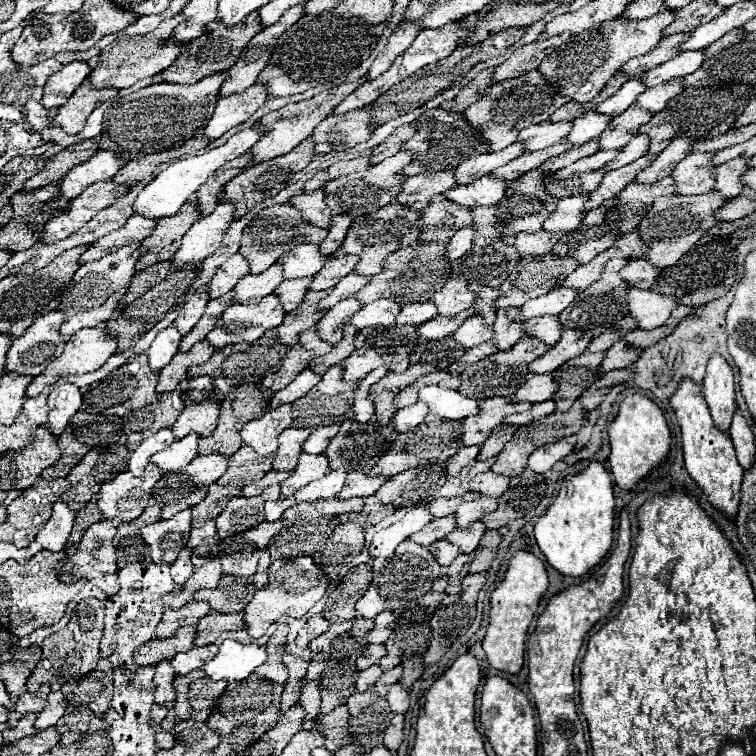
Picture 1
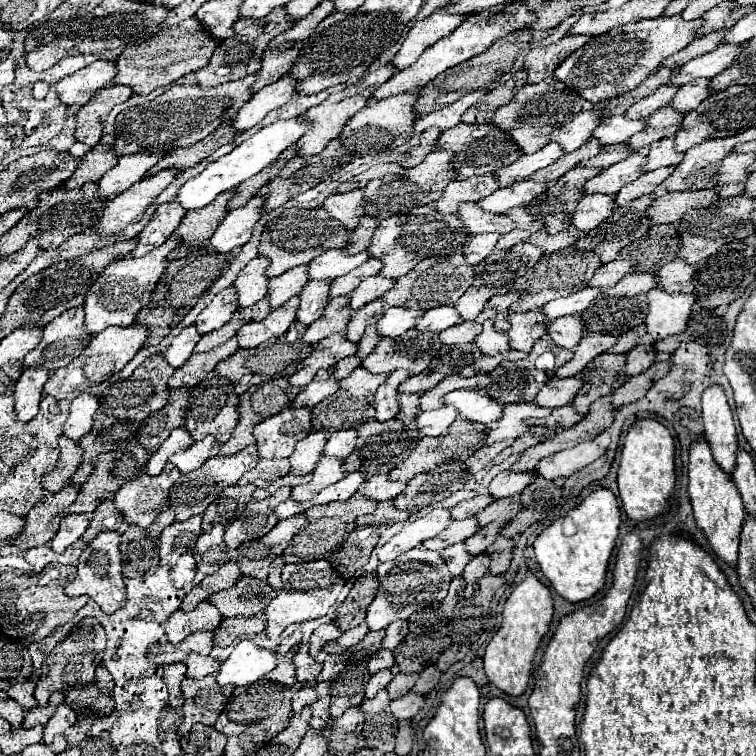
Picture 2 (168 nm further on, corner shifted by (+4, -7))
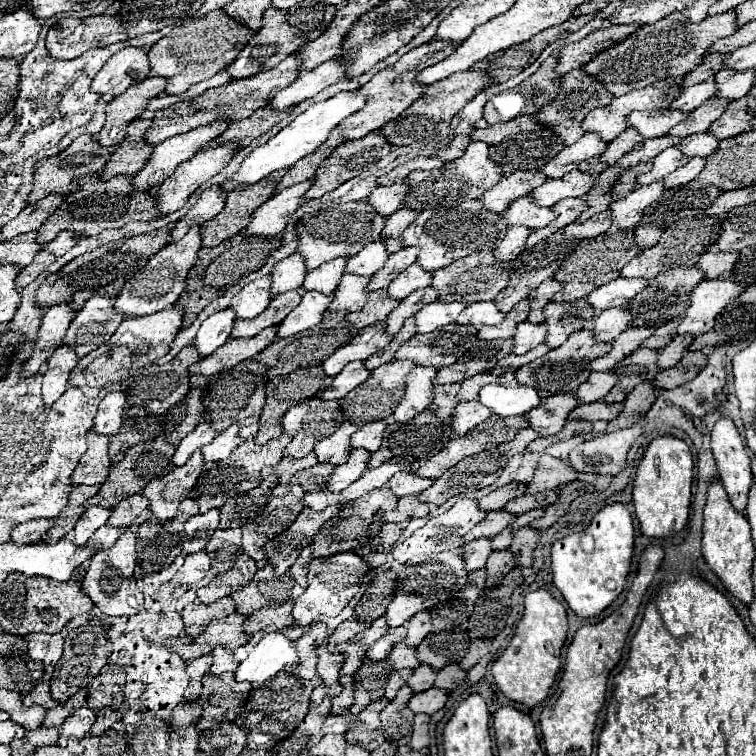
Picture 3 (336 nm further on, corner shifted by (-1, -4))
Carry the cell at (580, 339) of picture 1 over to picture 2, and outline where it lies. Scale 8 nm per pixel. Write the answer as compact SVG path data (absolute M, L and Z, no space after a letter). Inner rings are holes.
M584 334L580 344L574 348L574 358L560 366L556 370L556 378L568 378L568 376L576 376L580 370L586 368L586 364L590 360L594 360L598 354L606 352L612 344L616 344L614 336L608 334Z

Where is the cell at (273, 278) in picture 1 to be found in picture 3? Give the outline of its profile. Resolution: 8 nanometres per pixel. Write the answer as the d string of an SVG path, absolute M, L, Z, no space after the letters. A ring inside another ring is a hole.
M347 257L345 259L333 259L325 265L321 265L319 269L309 271L303 289L317 289L321 293L331 295L333 289L337 289L337 281L341 281L341 277L345 275L345 265L347 265Z

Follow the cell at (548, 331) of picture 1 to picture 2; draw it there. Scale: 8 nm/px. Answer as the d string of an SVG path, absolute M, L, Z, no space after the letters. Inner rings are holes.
M560 316L556 320L548 320L548 338L560 348L574 350L584 332L584 324L578 316Z

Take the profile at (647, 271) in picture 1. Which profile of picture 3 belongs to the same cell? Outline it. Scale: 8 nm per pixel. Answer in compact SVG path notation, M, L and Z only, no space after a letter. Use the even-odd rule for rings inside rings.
M705 253L701 255L697 267L705 271L707 279L729 279L733 273L733 267L739 263L739 253Z

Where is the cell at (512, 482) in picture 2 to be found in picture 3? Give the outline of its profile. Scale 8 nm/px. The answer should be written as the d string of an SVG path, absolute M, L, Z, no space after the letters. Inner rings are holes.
M549 457L541 461L541 467L537 469L533 481L529 483L527 493L539 493L539 491L547 491L547 489L557 489L559 485L571 483L579 477L579 473L565 461L561 459L553 459Z

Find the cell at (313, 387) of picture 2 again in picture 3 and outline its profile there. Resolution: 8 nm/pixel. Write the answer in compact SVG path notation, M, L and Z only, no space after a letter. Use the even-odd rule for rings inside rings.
M353 361L345 365L345 369L333 379L333 385L327 387L319 397L323 399L341 399L349 391L353 391L357 385L361 385L365 379L369 379L369 369L365 367L363 361Z

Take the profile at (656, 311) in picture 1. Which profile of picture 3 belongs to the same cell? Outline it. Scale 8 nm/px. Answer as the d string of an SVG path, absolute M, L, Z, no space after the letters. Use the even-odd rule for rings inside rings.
M709 279L697 285L691 293L691 305L685 313L685 317L679 319L679 333L707 333L713 329L715 319L721 315L721 311L733 303L741 293L743 285L737 281L725 281L725 279Z

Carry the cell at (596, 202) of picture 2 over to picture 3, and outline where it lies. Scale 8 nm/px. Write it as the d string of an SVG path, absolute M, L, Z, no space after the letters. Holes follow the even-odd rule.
M657 181L657 183L651 183L651 185L637 187L625 199L619 199L619 201L611 203L613 225L617 225L621 229L629 229L629 227L639 225L641 219L643 219L645 209L651 203L655 203L663 193L665 193L665 183Z

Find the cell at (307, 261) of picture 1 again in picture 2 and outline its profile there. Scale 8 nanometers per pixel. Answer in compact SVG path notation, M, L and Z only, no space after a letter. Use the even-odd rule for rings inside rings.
M328 250L316 256L316 260L308 264L308 276L312 280L332 280L332 278L348 274L350 270L354 270L368 258L370 258L368 252L358 252L350 256L350 254L344 254L342 250Z

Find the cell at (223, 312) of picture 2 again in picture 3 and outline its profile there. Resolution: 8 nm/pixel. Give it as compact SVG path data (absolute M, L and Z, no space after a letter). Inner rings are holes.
M261 277L261 279L255 279L253 283L245 285L237 293L237 297L233 297L231 309L235 309L239 319L253 319L267 309L271 299L273 299L271 281L269 281L269 277Z

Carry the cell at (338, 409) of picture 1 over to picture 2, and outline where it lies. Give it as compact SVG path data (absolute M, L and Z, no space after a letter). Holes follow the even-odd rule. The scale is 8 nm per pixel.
M354 368L350 376L340 380L338 392L322 400L312 408L312 430L326 430L326 432L336 432L340 428L350 428L360 422L372 420L374 418L374 406L372 398L376 388L386 380L388 374L370 374L364 368Z

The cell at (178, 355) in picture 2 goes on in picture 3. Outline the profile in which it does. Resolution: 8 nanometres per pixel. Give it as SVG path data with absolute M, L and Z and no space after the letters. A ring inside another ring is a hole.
M233 309L219 311L219 313L211 315L209 319L205 319L199 333L197 333L197 339L195 339L195 345L197 345L199 353L211 355L221 345L225 345L225 341L231 335L231 329L233 329L235 321L237 321L237 315L233 313Z

